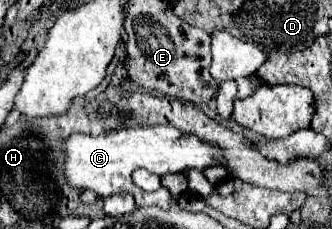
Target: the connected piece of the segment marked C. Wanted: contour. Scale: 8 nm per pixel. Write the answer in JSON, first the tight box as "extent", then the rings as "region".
{"extent":[63,125,219,197],"region":[[[171,125],[115,129],[109,133],[101,133],[97,137],[71,135],[63,143],[65,143],[63,175],[67,185],[79,191],[91,189],[99,197],[109,197],[117,193],[131,193],[133,197],[139,197],[139,189],[131,183],[131,173],[137,167],[145,167],[157,175],[167,175],[185,171],[187,167],[205,169],[209,165],[217,165],[219,157],[219,151],[215,151],[211,145],[201,143],[193,135],[185,135]]]}

